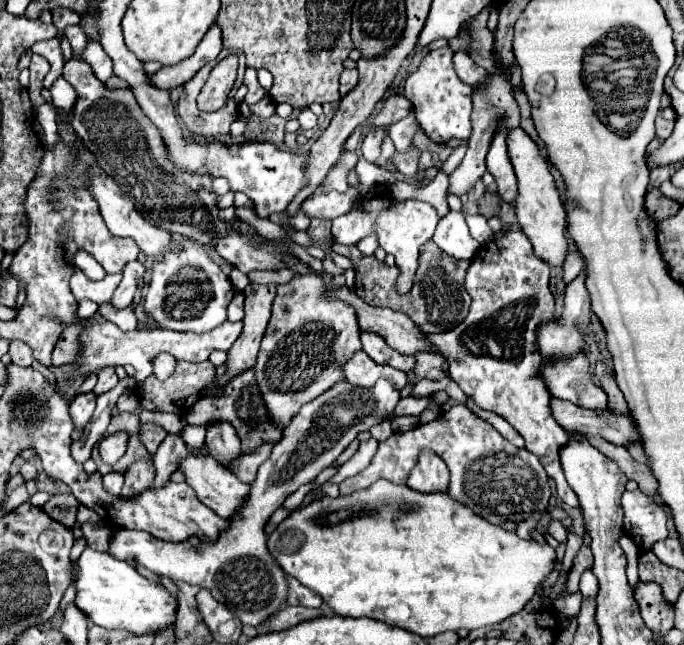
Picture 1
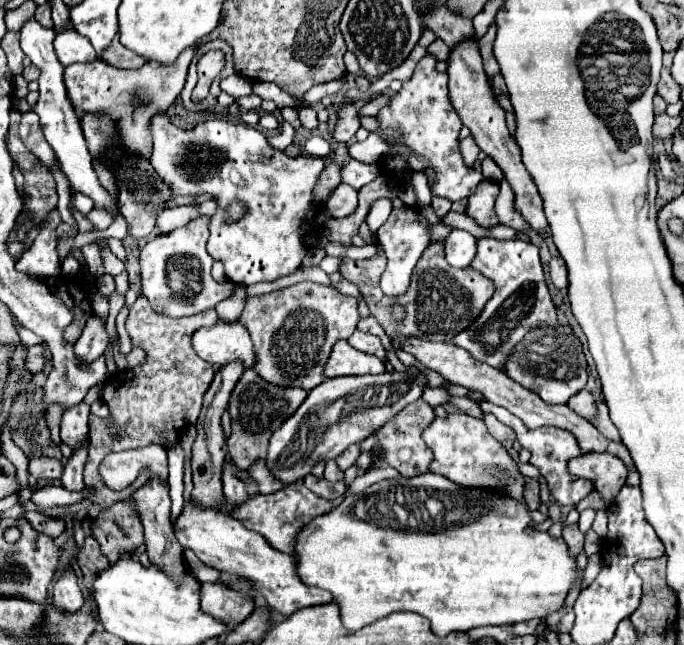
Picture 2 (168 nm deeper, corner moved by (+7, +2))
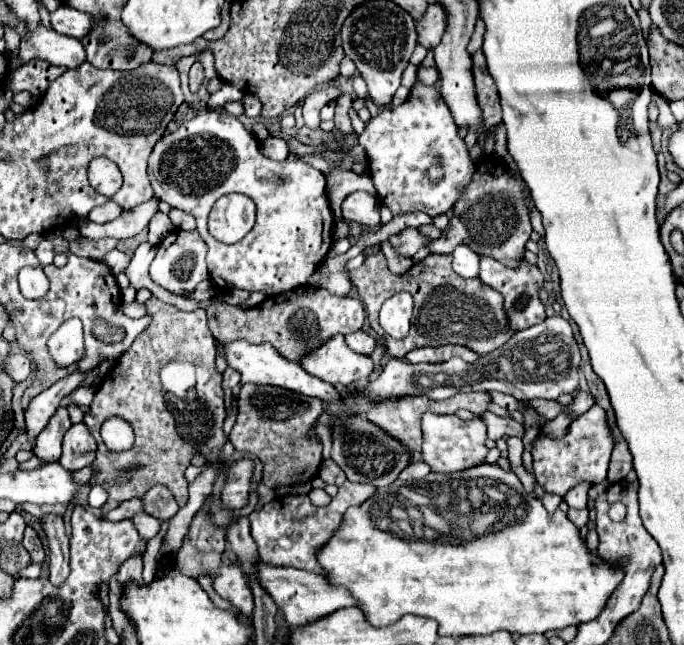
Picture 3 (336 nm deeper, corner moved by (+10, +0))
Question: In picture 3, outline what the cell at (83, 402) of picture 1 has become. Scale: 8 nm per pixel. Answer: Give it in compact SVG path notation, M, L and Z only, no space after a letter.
M73 424L63 436L63 454L59 464L65 470L81 470L93 462L97 444L85 424Z

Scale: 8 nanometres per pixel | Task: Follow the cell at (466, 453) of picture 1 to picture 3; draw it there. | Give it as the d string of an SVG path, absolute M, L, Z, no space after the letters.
M427 412L421 418L421 428L423 428L423 460L425 460L425 464L431 466L431 472L453 474L453 472L461 472L461 470L485 464L485 458L487 458L487 452L489 452L489 448L485 446L485 442L487 442L487 428L485 428L485 424L479 418L461 420L457 416L437 416L437 414Z

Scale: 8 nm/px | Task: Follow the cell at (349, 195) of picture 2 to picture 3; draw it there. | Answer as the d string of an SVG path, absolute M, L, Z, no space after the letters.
M353 192L343 200L341 214L345 220L359 222L365 226L379 226L379 200L375 196L369 196L367 192Z

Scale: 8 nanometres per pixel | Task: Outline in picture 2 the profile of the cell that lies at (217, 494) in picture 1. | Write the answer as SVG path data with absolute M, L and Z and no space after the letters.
M288 484L286 488L274 494L262 494L262 496L248 498L248 502L244 502L232 512L232 516L238 518L248 530L262 534L266 542L270 542L272 548L284 554L292 554L292 546L296 546L296 534L300 532L300 526L306 526L312 518L320 514L332 512L332 508L336 508L332 502L318 498L304 484Z

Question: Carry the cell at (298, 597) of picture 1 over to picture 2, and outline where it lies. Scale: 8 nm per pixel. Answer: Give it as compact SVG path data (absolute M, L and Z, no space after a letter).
M186 502L182 516L176 520L176 538L182 548L190 548L204 564L220 572L230 572L240 578L248 578L256 586L256 592L266 600L266 604L282 616L290 616L300 608L328 604L334 600L332 594L320 588L306 586L300 580L300 576L296 574L296 558L274 550L264 540L264 536L246 530L240 520L226 516L224 512Z

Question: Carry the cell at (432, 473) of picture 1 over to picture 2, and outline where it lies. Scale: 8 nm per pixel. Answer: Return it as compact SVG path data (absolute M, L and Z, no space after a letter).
M416 400L412 404L408 404L404 410L400 410L400 414L396 414L396 418L392 418L392 422L386 422L386 426L382 426L376 432L376 438L386 454L386 462L390 466L394 466L402 476L412 478L418 474L426 474L428 466L432 462L432 452L428 450L428 446L422 442L422 430L436 418L434 408L424 402L424 400Z

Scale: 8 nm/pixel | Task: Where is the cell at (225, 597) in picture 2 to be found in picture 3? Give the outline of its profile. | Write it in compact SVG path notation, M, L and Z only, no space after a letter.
M221 566L217 576L215 576L213 588L221 598L229 600L245 616L251 616L251 612L253 612L253 594L251 594L251 588L245 580L245 574L239 568Z

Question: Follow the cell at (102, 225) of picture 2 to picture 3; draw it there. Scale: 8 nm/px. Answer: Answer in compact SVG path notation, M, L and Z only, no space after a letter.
M107 202L107 204L99 206L99 208L93 208L93 210L89 212L89 220L91 220L91 222L99 222L99 224L103 224L103 222L109 222L109 220L119 218L121 212L123 212L123 210L119 208L119 204Z

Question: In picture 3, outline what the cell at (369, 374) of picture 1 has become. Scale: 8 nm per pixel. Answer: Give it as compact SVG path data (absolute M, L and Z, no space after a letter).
M333 336L333 340L317 348L317 352L309 354L301 362L301 366L309 374L329 384L343 384L343 386L369 380L375 368L371 356L361 356L353 352L345 344L343 336Z

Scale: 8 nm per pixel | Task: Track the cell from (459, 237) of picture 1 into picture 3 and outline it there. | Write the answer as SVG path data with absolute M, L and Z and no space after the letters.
M459 244L453 252L453 270L463 276L463 278L477 278L479 276L479 256L467 246L467 244Z

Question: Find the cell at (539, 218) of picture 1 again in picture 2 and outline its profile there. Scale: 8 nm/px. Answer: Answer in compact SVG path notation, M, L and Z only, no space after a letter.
M466 38L464 42L458 42L456 46L450 48L446 74L448 74L450 102L456 110L456 114L460 116L462 124L470 130L470 134L476 140L476 144L480 146L480 150L486 152L488 156L492 156L496 160L496 164L502 168L504 178L510 182L512 190L516 192L516 208L530 222L532 230L544 232L548 228L548 222L546 222L546 216L542 210L542 198L540 198L538 188L532 182L528 170L522 164L520 148L518 148L516 140L508 134L508 128L504 122L504 110L498 106L494 92L492 92L492 86L488 82L488 76L482 68L482 58L478 52L478 40L476 38Z

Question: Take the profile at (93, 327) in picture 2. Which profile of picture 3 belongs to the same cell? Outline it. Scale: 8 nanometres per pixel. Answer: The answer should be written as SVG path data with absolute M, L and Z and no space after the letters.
M91 370L87 372L73 372L61 380L57 380L53 386L49 386L43 394L39 394L37 398L31 400L27 412L25 412L25 424L27 424L27 436L31 440L31 444L35 444L35 438L37 438L37 432L41 432L41 428L45 428L49 416L57 410L57 404L73 390L77 388L85 378L87 374L91 374Z

